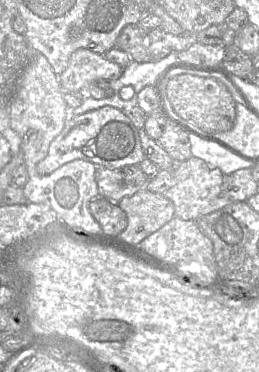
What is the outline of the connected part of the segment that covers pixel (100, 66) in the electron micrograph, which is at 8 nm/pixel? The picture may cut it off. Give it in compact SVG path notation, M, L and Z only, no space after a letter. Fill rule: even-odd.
M87 49L74 51L68 66L59 76L62 94L81 92L97 79L115 81L123 73L124 68L108 61L103 55Z

